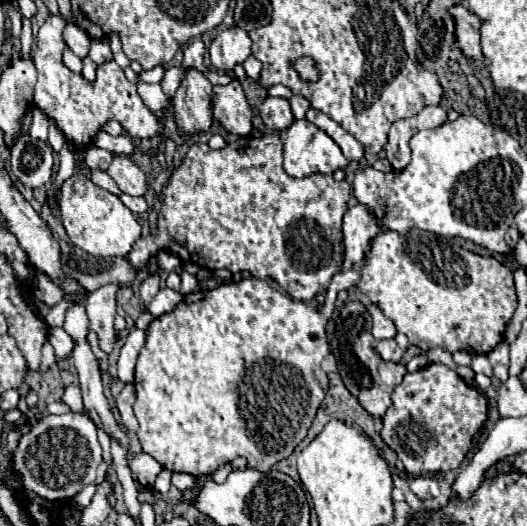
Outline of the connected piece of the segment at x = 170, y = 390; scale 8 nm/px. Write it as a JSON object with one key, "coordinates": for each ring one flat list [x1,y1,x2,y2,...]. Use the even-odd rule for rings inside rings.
{"coordinates":[[244,278,240,282,228,282,220,284,212,290,198,290,192,294,186,294,184,300,168,314,156,318,146,332,146,344,140,350,138,362,136,362,136,404,134,404,134,414,140,422,138,430,138,440,142,444,142,450,154,456,166,470,170,472,186,472,192,476,210,476,216,468,222,464,232,462,236,456,244,456,248,460,248,466,258,470,258,472,268,472,272,470,274,464,280,460,288,458,294,448,304,440,312,418,316,414,316,408,324,400,328,392,328,384,320,382,316,370,320,370,320,362,330,353,329,342,324,330,324,322,312,306,304,302,296,302,278,290,274,290,268,282,260,278]]}

